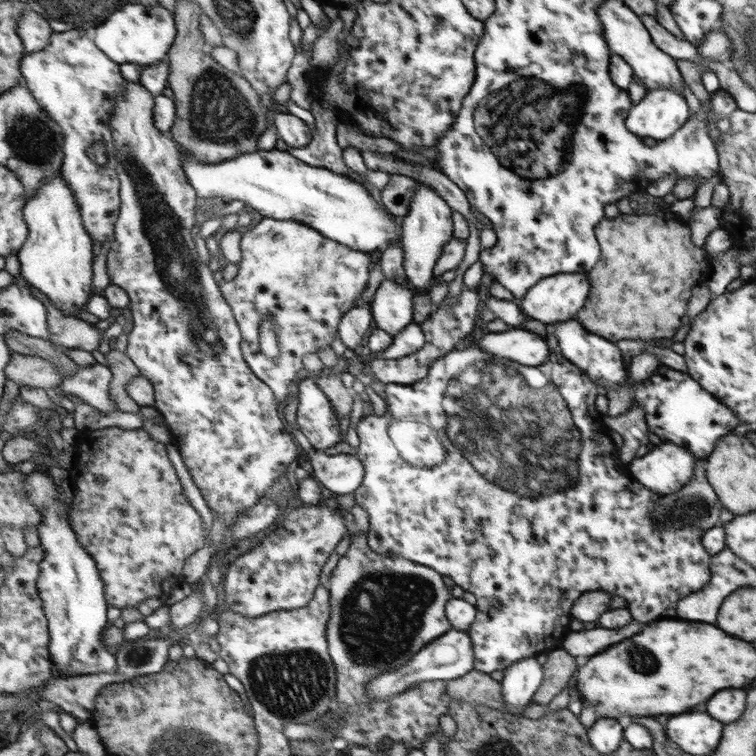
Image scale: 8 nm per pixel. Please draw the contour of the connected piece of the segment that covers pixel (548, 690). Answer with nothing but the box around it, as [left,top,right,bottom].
[533,648,578,705]

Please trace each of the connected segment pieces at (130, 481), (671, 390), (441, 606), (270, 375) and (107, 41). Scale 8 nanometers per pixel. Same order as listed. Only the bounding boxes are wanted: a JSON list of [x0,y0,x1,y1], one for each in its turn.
[[70,426,208,609],[628,364,741,459],[328,534,454,752],[222,217,372,403],[92,4,179,65]]

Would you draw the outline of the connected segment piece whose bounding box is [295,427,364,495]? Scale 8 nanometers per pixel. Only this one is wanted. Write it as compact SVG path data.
M301 427L295 430L295 434L299 443L303 444L304 451L312 454L314 477L326 486L329 494L354 493L362 484L364 465L357 455L344 454L342 451L337 455L330 455L316 449Z

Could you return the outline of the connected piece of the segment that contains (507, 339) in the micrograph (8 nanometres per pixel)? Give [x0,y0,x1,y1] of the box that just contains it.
[479,328,550,366]

